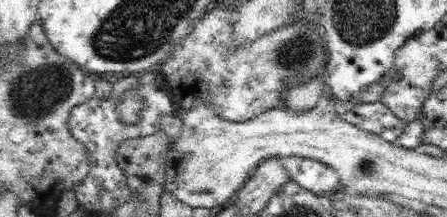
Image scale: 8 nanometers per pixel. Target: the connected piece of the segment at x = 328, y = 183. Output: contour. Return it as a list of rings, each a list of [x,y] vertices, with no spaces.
[[[298,155],[282,157],[281,163],[290,180],[316,195],[329,195],[341,188],[339,176],[326,163]]]

